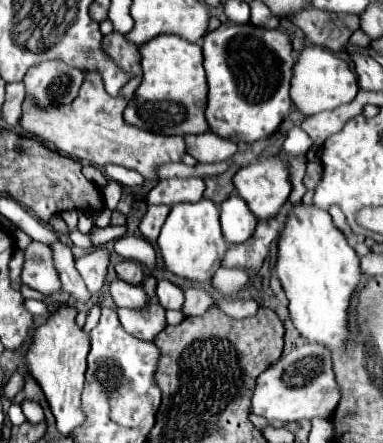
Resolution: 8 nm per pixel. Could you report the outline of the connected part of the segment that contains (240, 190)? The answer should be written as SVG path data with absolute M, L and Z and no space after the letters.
M259 157L255 163L241 167L233 185L237 197L247 203L259 221L275 217L291 193L287 163L277 157Z

